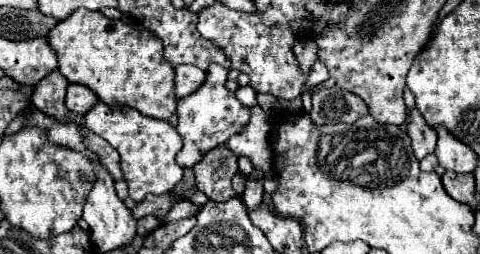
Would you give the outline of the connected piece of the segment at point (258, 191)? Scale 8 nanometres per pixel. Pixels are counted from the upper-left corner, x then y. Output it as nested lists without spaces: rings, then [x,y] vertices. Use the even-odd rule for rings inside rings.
[[[247,178],[242,199],[249,210],[257,209],[263,198],[263,178],[259,180]]]

